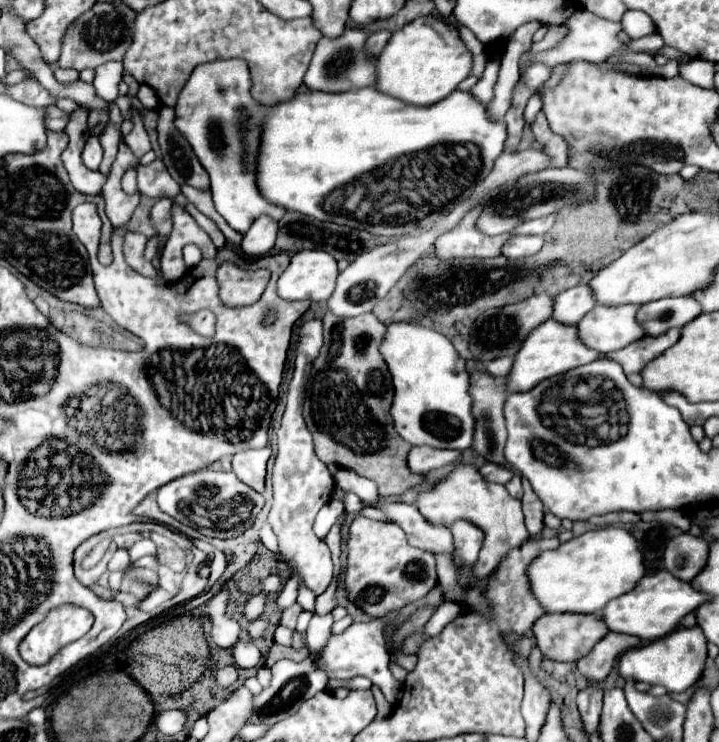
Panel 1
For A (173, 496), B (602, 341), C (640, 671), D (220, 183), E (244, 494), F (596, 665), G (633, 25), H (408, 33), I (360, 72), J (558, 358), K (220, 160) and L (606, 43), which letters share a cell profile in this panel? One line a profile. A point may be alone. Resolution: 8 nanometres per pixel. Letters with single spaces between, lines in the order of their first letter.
A E
B
C
D K
F
G
H
I
J
L

